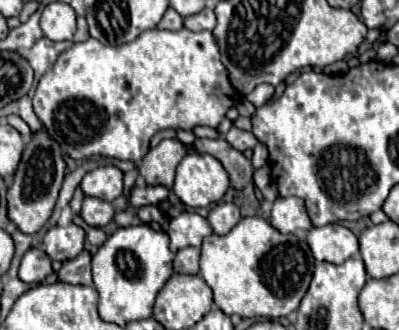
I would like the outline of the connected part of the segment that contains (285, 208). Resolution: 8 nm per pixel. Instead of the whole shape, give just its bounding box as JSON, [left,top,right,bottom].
[271,197,311,233]

